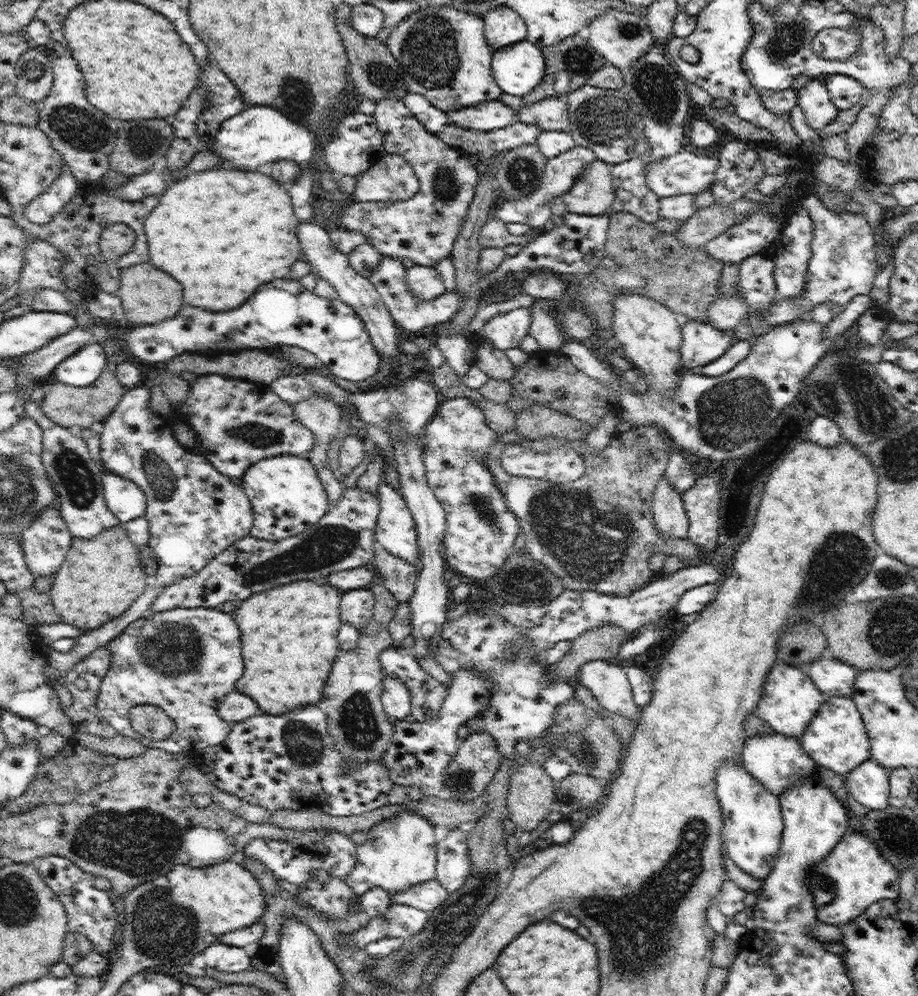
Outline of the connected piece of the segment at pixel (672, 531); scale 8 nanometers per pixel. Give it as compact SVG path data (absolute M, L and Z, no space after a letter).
M664 472L653 492L652 503L655 527L663 539L687 538L689 518L681 493Z

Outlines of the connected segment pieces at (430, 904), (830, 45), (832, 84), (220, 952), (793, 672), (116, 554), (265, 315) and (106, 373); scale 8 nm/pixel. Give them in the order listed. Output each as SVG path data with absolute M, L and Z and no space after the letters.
M438 879L427 880L422 884L415 884L408 890L392 894L392 903L407 904L419 910L431 913L447 899L449 892Z
M856 27L827 28L813 38L811 48L819 58L847 60L851 54L857 52L859 40L861 40L861 32Z
M836 73L826 80L825 85L832 103L839 111L852 109L863 99L863 92L867 90L859 80Z
M212 943L203 954L206 956L206 966L214 966L214 969L224 972L242 972L253 965L253 951L239 946Z
M777 660L767 674L763 695L754 714L765 720L775 732L799 738L806 732L825 699L823 692L816 688L812 679L800 667Z
M122 524L102 531L94 538L73 539L64 562L56 572L52 588L48 592L62 622L84 630L92 630L113 618L119 617L126 608L130 608L130 604L142 596L144 589L151 585L150 580L144 574L139 549L133 540L130 540Z
M278 278L270 284L262 284L240 308L234 308L232 312L208 312L194 306L184 306L176 318L164 320L160 324L146 325L138 328L129 327L126 331L126 343L135 360L144 363L163 365L166 361L173 360L182 353L202 354L229 352L240 350L259 349L267 351L269 348L279 350L282 346L298 346L315 354L318 363L324 364L332 374L338 378L346 379L349 386L352 384L367 384L380 367L378 351L370 342L370 336L362 320L356 312L344 302L335 299L320 298L312 293L312 290L304 288L302 283L289 278Z
M110 356L100 379L85 387L75 387L51 379L51 389L43 397L42 412L50 420L66 429L71 426L80 426L84 430L91 426L99 426L118 406L118 403L127 391L127 388L123 386L116 376L116 368L118 366L118 356Z

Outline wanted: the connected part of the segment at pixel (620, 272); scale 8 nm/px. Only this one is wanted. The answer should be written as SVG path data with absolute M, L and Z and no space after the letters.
M626 211L609 215L605 255L592 273L581 277L583 291L578 296L596 328L612 328L612 301L616 289L636 289L636 295L665 305L679 318L709 323L708 310L720 295L723 264L712 258L704 246L686 246L674 233L662 232Z

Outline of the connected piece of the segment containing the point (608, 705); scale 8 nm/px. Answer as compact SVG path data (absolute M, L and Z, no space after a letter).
M587 662L581 666L576 683L586 686L604 709L639 723L642 710L633 699L626 668L620 663Z

